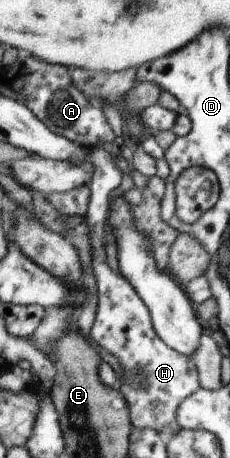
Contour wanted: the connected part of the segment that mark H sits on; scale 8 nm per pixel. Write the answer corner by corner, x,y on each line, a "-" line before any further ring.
102,147
91,151
89,156
89,160
96,165
96,174
89,182
92,187
92,203
85,220
91,241
90,264
97,280
99,298
91,338
123,364
125,382
122,382
120,389
131,404
133,427
154,429
166,442
179,430
179,424
175,420
179,403
200,388
199,376
195,363
190,358
180,355
160,339
153,326
150,308
136,293
132,283
121,272
112,271
106,261
104,226
109,224
106,221
110,206
108,197
120,187
124,179
114,159
116,156
113,152
105,151

